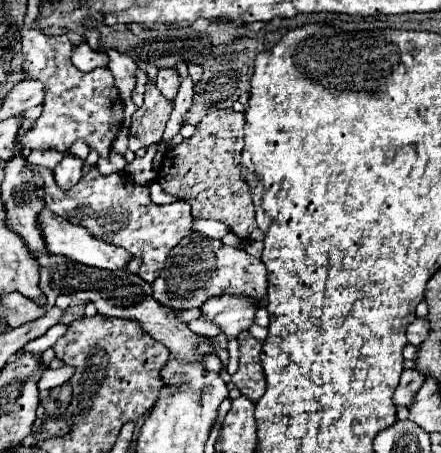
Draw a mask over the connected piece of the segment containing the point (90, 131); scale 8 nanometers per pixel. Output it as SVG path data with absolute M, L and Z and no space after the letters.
M24 25L20 33L22 51L26 55L26 61L22 65L26 79L38 79L46 85L44 113L34 123L34 127L24 137L20 137L20 145L24 149L52 147L66 153L76 139L86 139L90 143L90 149L98 151L100 157L106 157L124 117L112 73L108 69L94 69L90 73L78 71L70 61L74 47L68 37L46 37L36 25Z

